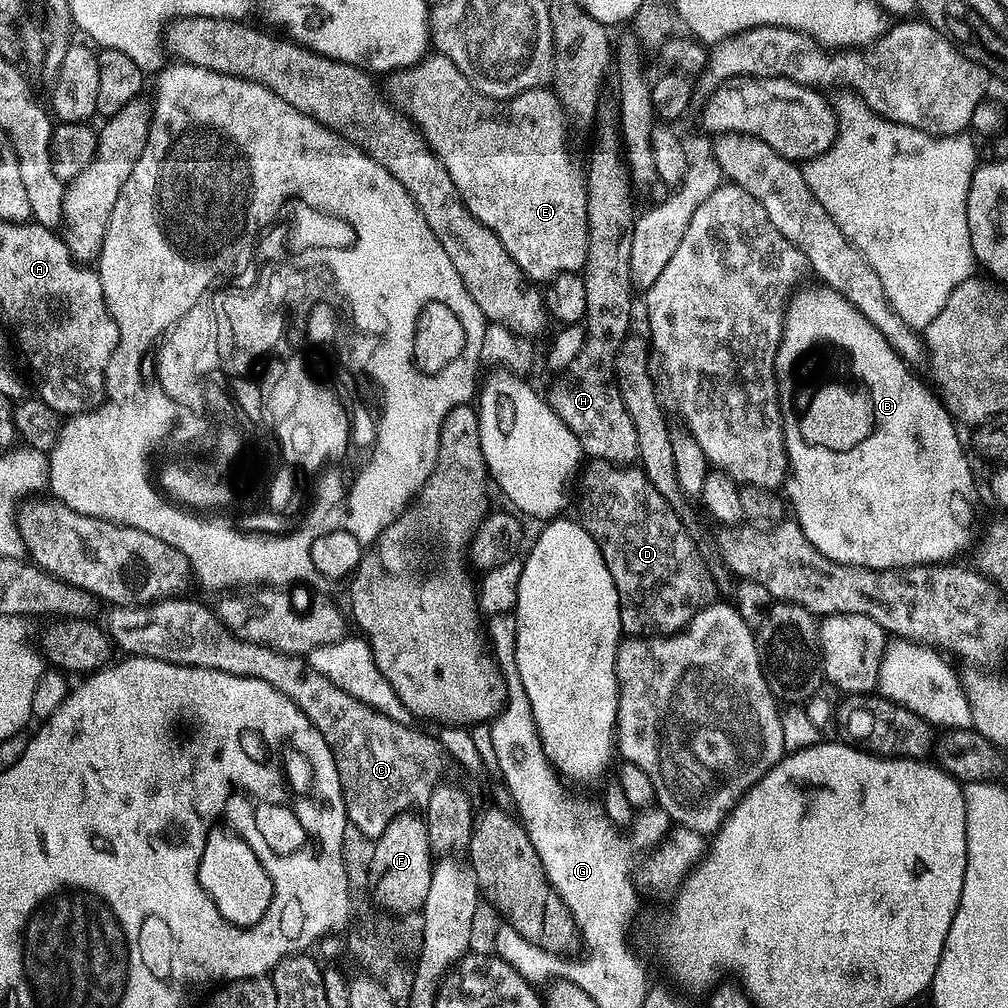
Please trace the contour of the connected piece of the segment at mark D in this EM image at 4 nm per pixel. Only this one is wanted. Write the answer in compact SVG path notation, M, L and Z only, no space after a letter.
M589 459L579 473L578 484L579 480L578 520L596 539L596 545L602 550L602 558L606 562L606 570L610 570L610 578L614 578L620 599L620 627L623 635L628 638L655 638L684 631L696 614L717 599L718 593L714 578L710 578L710 570L706 570L702 554L698 554L694 538L690 538L678 514L674 514L670 502L666 502L666 498L654 490L650 478L646 478L643 470L636 466Z

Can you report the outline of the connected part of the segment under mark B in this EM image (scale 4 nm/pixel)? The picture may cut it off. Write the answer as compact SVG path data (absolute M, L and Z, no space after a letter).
M816 286L809 292L799 291L788 303L784 334L776 356L776 383L780 385L780 402L784 409L784 441L788 450L790 479L787 481L787 499L804 536L822 555L839 564L859 568L913 568L919 564L943 564L955 561L972 544L972 531L976 528L976 480L972 477L972 464L964 453L964 444L956 433L957 421L946 407L945 401L935 396L905 360L882 338L878 326L862 314L842 294L827 286Z

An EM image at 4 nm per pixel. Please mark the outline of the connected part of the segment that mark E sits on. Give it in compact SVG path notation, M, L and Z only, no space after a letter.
M429 54L420 60L415 67L391 73L387 80L389 88L387 88L387 91L390 93L391 99L395 101L401 111L407 113L409 118L418 125L420 133L424 135L428 144L432 147L432 152L446 166L454 186L458 190L462 202L470 210L470 214L474 214L474 218L478 218L478 222L485 224L502 242L502 246L506 246L510 258L514 258L514 262L518 262L518 266L524 271L529 280L533 282L541 282L540 280L551 282L556 276L562 276L567 272L579 273L583 269L588 258L588 181L581 165L579 168L578 165L572 164L572 156L568 153L568 120L570 121L570 116L563 105L560 104L555 91L541 86L497 102L491 96L479 92L465 78L462 70L458 70L458 66L454 66L454 62L450 62L450 58L439 54Z

